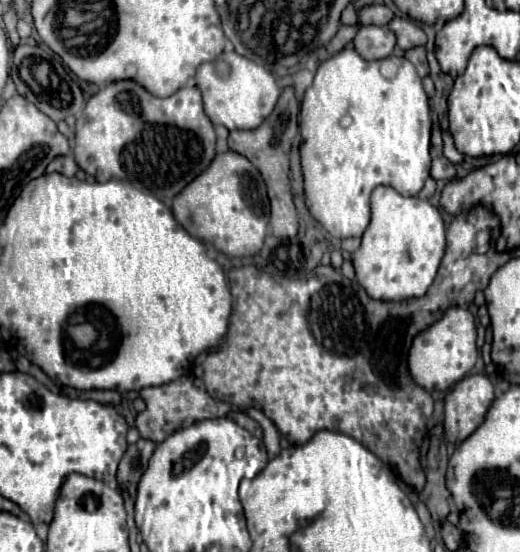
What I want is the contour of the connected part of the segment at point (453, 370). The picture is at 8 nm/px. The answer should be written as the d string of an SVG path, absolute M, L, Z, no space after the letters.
M452 306L444 312L442 320L438 320L426 332L414 338L408 354L408 368L416 384L432 392L432 390L448 390L454 382L462 380L472 370L476 360L478 348L476 348L474 316L464 308Z

